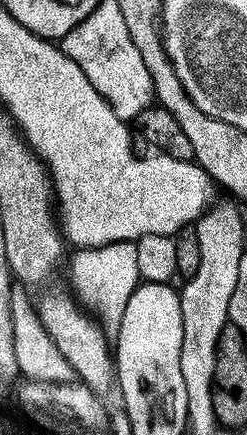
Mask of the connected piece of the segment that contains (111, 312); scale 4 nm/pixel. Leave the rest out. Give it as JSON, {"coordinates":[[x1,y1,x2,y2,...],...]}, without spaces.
{"coordinates":[[136,241,78,248,73,253,74,255,71,258,69,255,68,258,69,289,87,311,96,315,97,321,107,335,117,335,120,324,124,320,124,308,128,308,128,296,132,296,134,289,140,285,138,276,140,268,136,265]]}

